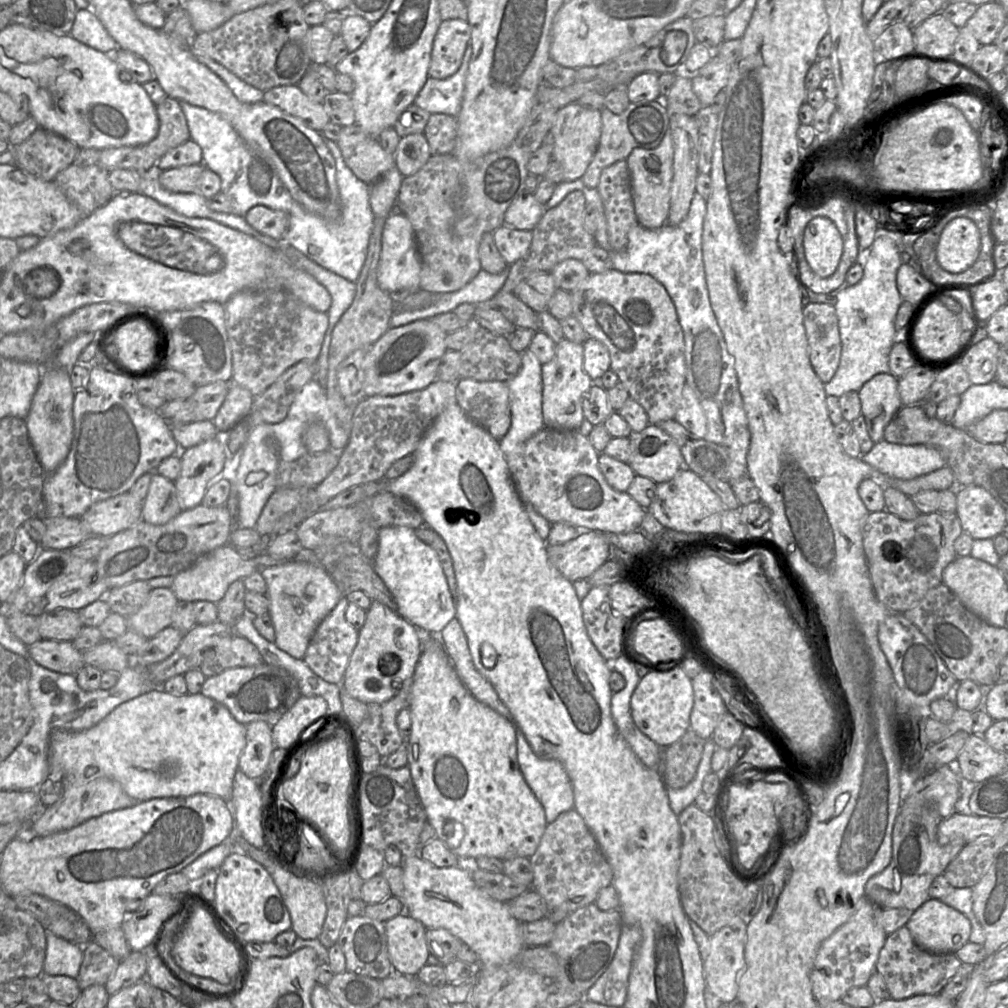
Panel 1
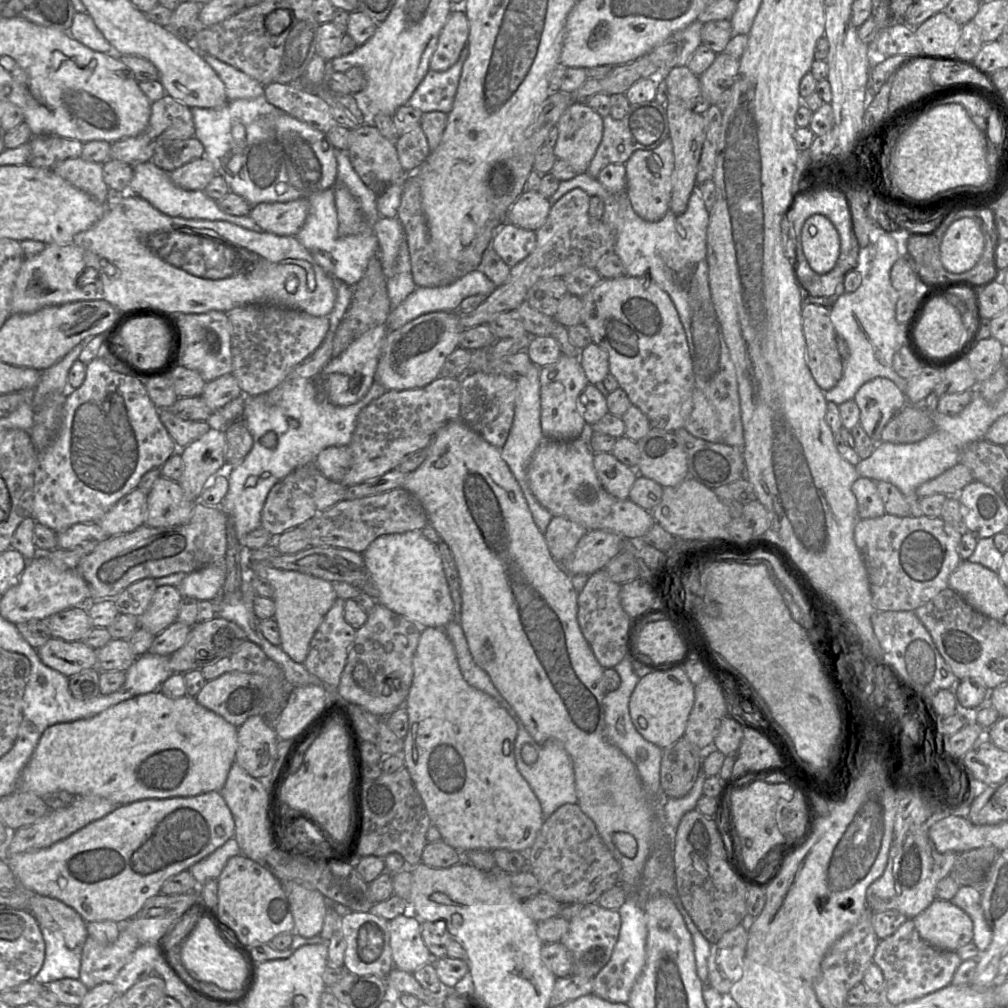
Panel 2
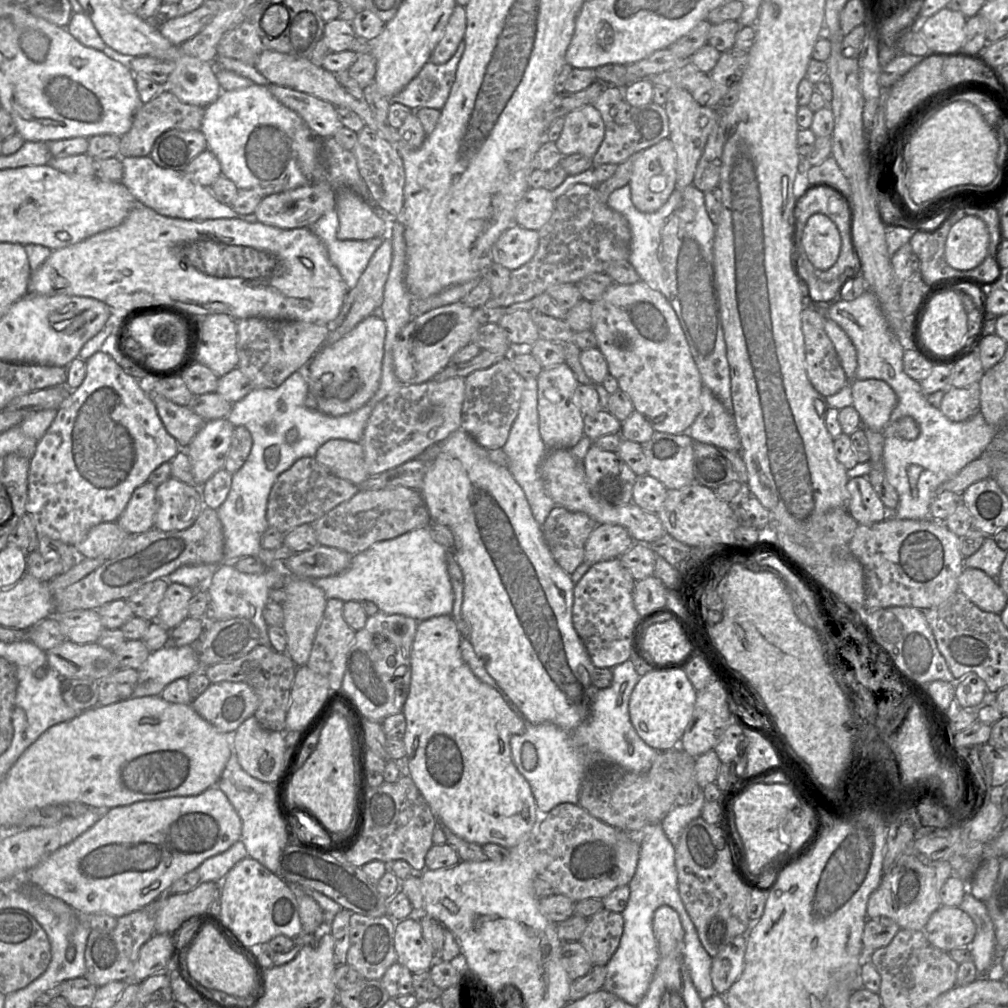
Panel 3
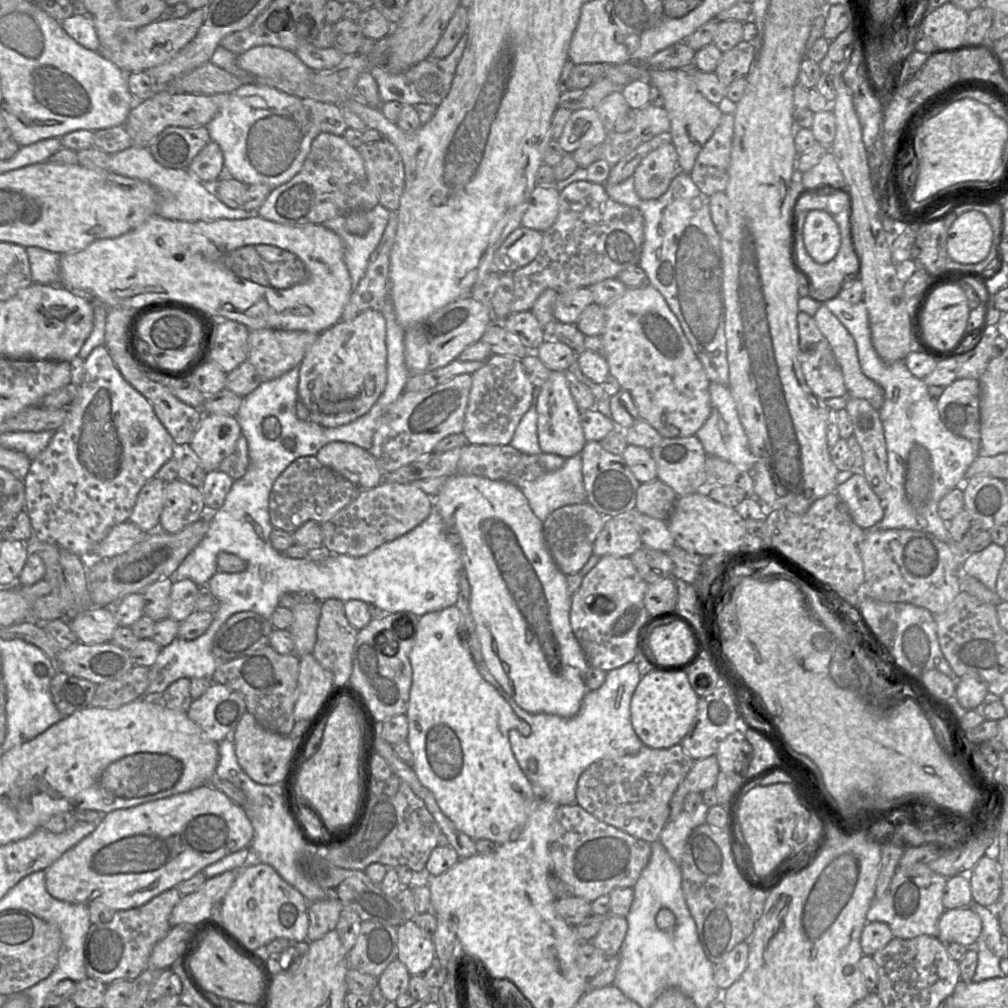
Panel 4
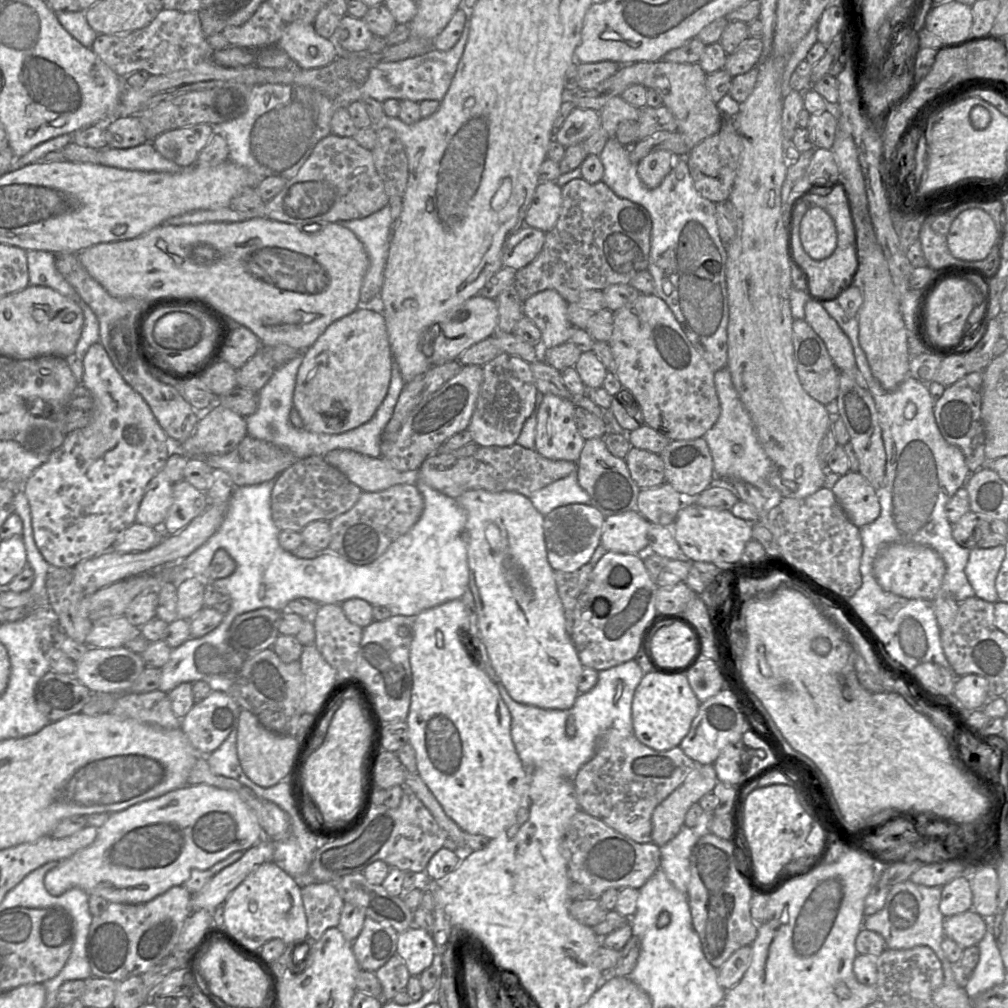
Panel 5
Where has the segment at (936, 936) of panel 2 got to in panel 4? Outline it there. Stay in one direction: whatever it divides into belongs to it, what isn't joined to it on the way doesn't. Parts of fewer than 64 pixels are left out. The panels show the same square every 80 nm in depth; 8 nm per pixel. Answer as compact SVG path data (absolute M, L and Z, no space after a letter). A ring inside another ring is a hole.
M969 907L946 909L939 919L938 939L974 947L982 931L980 916Z

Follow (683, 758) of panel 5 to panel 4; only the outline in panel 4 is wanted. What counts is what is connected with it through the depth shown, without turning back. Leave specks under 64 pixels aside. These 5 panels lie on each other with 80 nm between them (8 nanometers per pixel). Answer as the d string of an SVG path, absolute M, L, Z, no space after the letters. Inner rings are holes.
M680 744L667 749L643 745L635 754L600 759L580 775L576 803L606 824L652 843L659 840L669 820L670 800L694 762Z

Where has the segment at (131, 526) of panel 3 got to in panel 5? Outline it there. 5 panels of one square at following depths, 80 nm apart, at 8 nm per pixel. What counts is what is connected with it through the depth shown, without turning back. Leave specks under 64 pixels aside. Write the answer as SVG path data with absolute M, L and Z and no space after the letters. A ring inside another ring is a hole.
M161 470L149 482L136 513L136 522L161 527L173 503L173 482Z

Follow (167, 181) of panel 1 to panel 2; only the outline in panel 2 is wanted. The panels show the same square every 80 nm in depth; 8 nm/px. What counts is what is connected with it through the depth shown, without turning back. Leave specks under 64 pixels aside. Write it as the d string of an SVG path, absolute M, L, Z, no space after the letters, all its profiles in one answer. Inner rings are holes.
M205 156L192 160L169 173L171 180L187 190L202 190L217 174L213 163Z

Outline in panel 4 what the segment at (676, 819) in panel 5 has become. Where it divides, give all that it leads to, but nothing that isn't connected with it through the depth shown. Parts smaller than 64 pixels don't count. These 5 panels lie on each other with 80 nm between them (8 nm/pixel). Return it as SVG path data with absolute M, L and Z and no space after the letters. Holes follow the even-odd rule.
M715 755L696 760L670 800L669 819L676 819L683 811L685 797L691 792L703 793L713 788L720 772Z

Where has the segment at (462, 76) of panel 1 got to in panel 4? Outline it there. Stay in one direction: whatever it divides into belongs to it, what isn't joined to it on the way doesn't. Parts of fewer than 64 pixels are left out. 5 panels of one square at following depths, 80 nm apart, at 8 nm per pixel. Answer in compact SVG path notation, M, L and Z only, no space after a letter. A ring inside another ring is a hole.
M467 28L454 50L447 57L438 59L430 55L425 60L415 64L408 70L393 74L385 66L374 66L370 73L376 80L381 103L398 101L402 104L417 105L421 103L439 106L447 96L458 62L463 54L467 42Z

